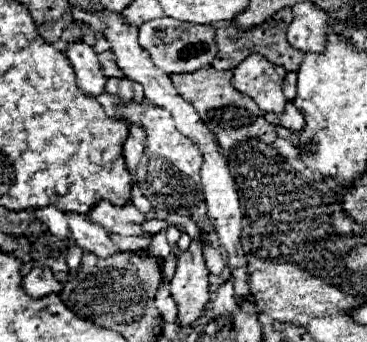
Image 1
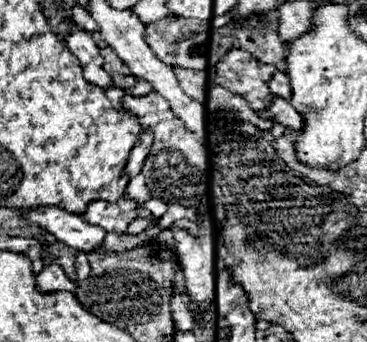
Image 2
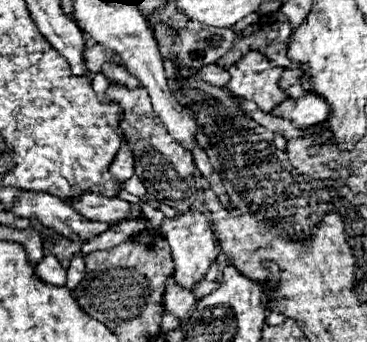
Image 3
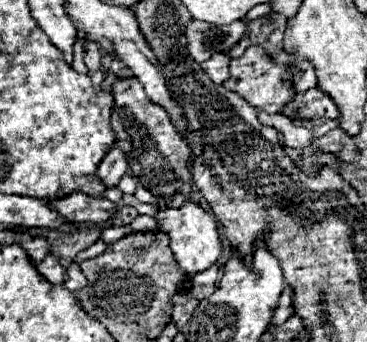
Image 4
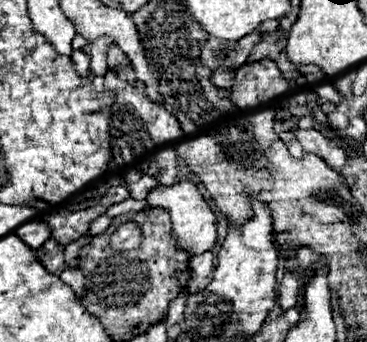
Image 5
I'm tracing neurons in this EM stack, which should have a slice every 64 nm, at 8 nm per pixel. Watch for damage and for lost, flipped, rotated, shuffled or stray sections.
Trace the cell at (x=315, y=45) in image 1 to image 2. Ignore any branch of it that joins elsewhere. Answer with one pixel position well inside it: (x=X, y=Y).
(x=296, y=16)

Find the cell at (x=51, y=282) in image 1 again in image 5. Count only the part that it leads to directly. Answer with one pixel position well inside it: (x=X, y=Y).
(x=53, y=256)

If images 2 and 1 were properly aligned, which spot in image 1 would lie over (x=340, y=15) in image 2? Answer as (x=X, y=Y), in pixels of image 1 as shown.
(x=340, y=13)

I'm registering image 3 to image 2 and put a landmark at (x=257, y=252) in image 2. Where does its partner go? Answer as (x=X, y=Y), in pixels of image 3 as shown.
(x=264, y=254)

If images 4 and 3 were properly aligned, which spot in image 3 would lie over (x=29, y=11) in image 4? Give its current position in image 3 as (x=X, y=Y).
(x=28, y=17)

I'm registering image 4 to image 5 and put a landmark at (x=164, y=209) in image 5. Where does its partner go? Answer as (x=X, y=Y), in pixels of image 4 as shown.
(x=171, y=224)

